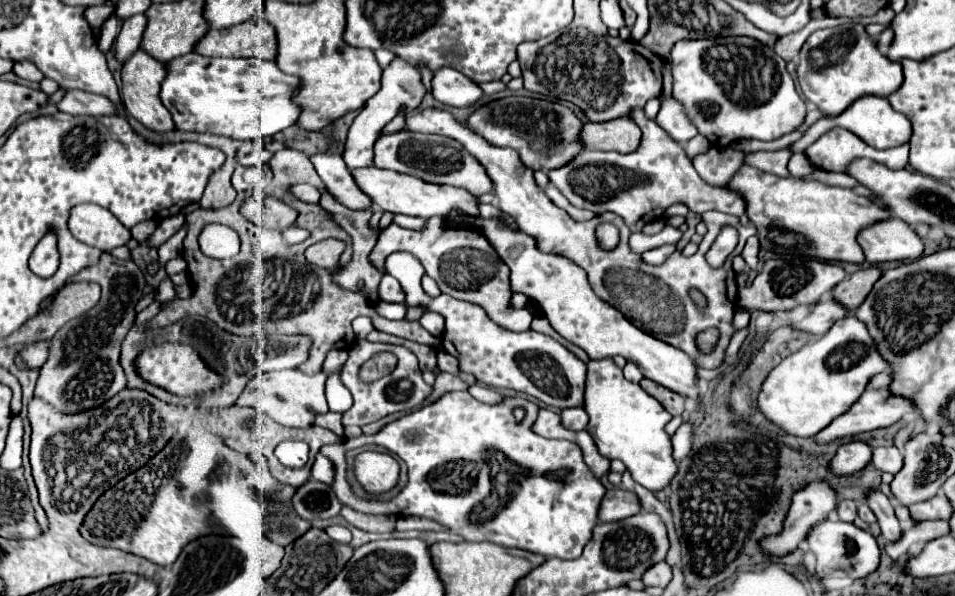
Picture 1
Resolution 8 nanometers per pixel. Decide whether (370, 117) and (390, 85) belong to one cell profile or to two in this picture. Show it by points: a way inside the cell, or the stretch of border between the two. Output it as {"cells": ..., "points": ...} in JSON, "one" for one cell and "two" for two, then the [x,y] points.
{"cells":"one","points":[[376,102]]}

